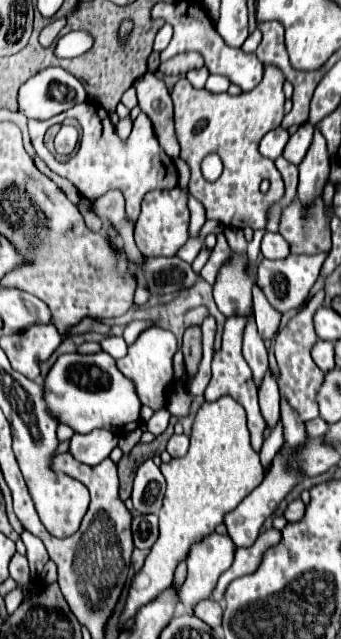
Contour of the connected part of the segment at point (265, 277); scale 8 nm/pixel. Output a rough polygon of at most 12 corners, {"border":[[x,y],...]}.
{"border":[[325,254],[261,260],[257,286],[287,312],[305,302]]}

